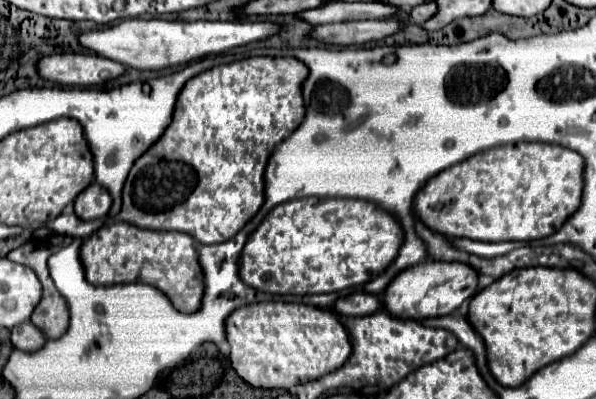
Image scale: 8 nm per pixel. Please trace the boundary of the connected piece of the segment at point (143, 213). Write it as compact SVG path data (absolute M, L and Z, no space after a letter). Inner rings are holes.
M249 57L249 59L241 59L241 61L233 61L229 65L219 65L209 69L207 73L199 73L197 77L189 79L187 85L183 87L183 91L177 97L177 105L175 105L175 115L173 121L169 125L169 129L163 133L163 137L147 151L141 155L141 159L133 165L133 171L129 173L127 181L125 181L125 189L123 189L123 207L119 211L119 215L115 217L117 221L127 221L133 223L137 227L143 229L157 229L157 231L181 231L181 233L189 233L193 239L197 239L199 243L205 245L213 245L213 243L225 243L229 239L233 239L261 209L261 205L265 203L265 181L263 181L263 173L267 167L267 161L271 157L271 151L285 139L289 137L305 119L305 101L303 101L303 81L309 77L309 69L307 65L303 65L299 59L293 57Z

